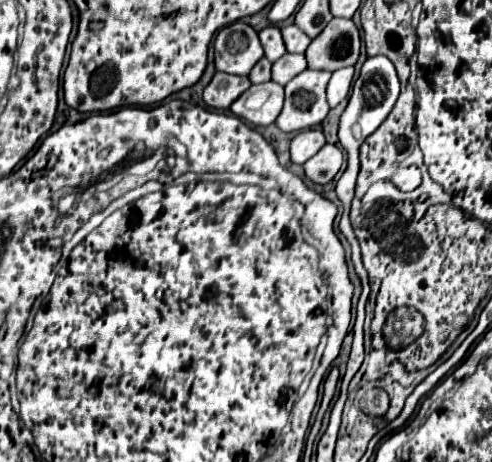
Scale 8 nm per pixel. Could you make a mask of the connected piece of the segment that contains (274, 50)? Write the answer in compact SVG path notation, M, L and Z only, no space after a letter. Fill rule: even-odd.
M269 26L269 28L261 30L261 32L259 32L259 40L261 40L261 44L263 44L265 58L267 58L269 62L275 62L275 60L279 60L279 58L285 54L285 44L283 44L283 38L281 38L279 28Z

